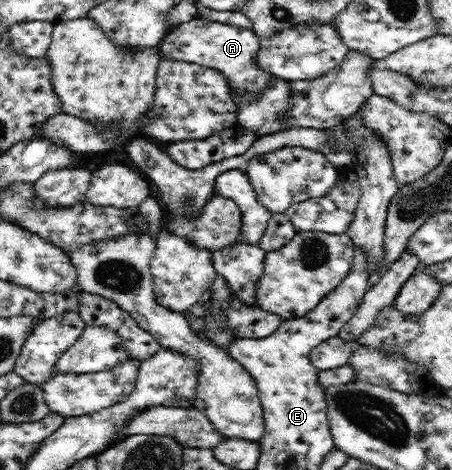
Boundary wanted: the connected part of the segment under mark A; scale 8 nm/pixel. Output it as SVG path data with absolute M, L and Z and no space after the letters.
M196 16L190 22L170 28L158 45L164 59L217 68L228 77L229 84L244 86L250 90L259 89L270 76L268 73L257 70L253 64L253 56L258 43L258 34L251 30L232 27L210 18Z

